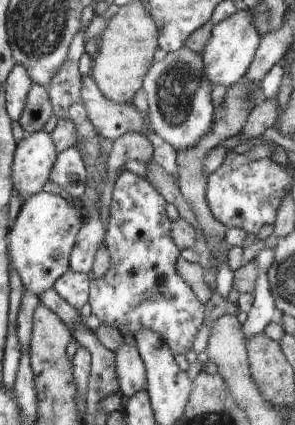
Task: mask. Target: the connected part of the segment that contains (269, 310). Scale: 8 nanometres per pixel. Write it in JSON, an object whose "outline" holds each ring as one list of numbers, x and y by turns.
{"outline":[[263,248,259,255,255,258,259,265,259,277,255,281,254,302,249,310,247,320,242,325,243,335,245,335,245,343,249,343,253,337,261,335,265,327,278,316,277,305,271,293,271,285,269,285,268,271,273,263,275,249]]}

